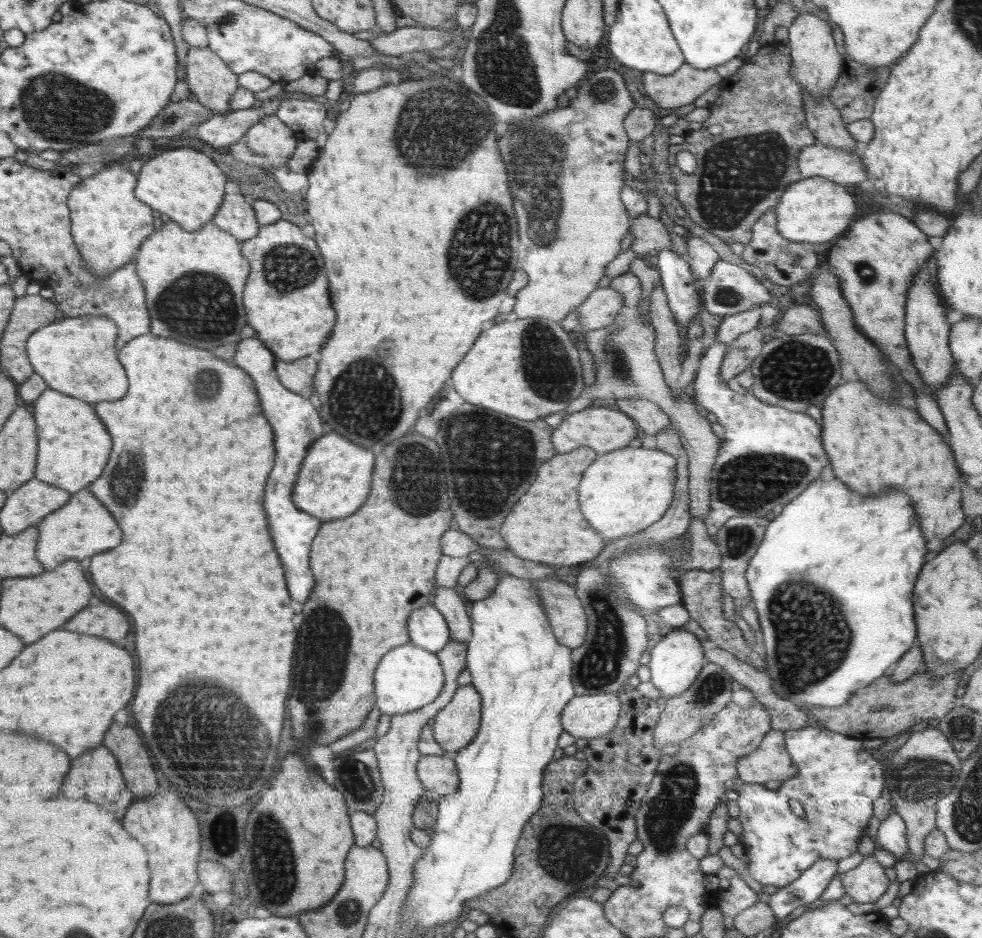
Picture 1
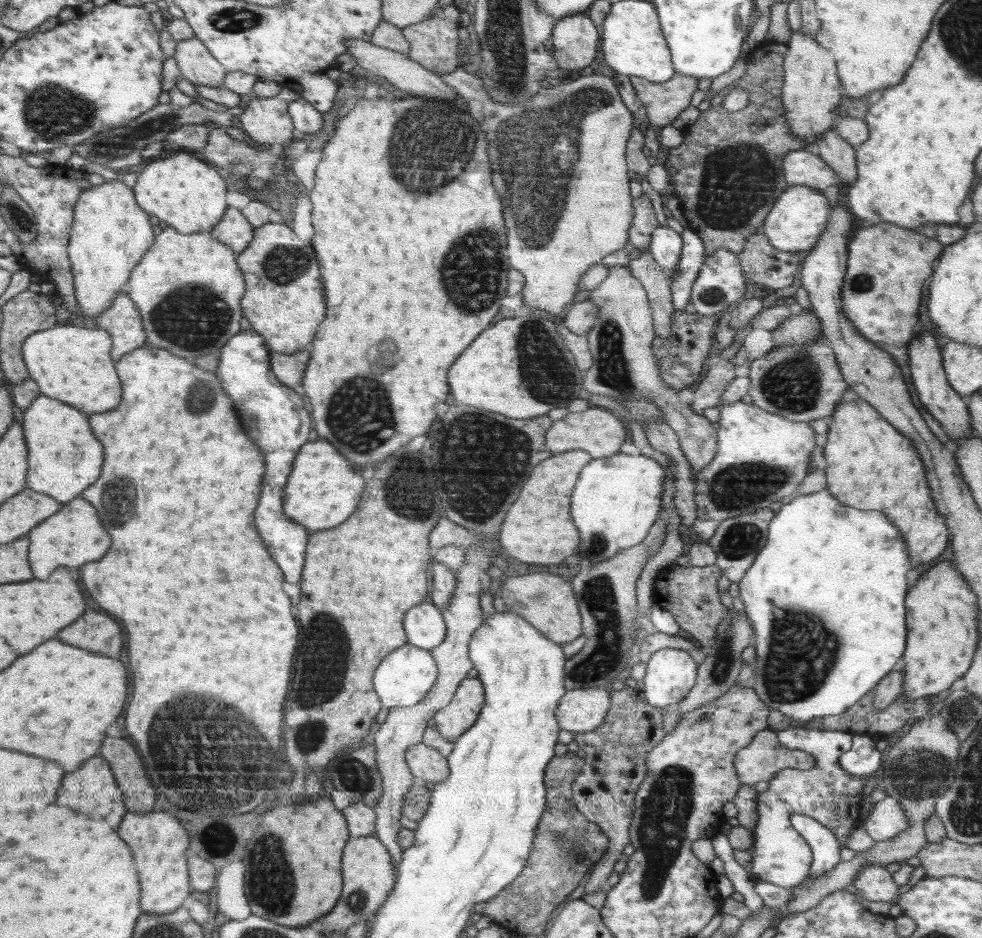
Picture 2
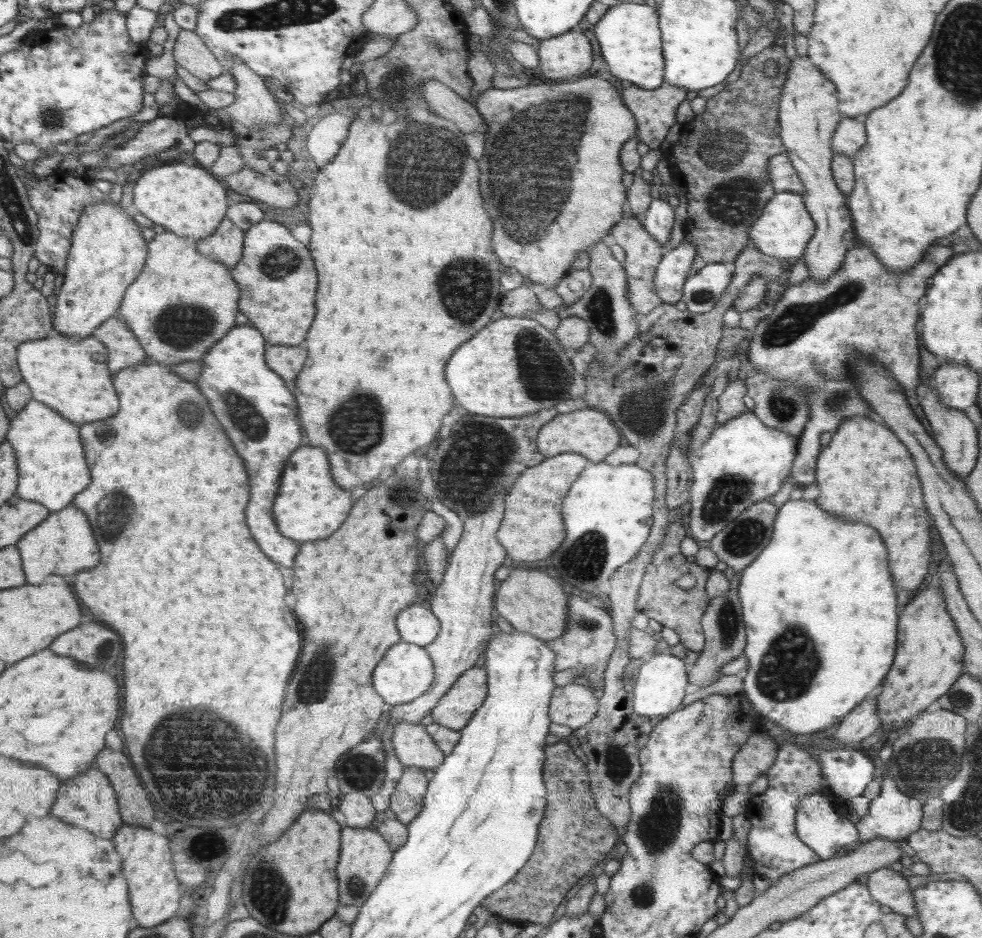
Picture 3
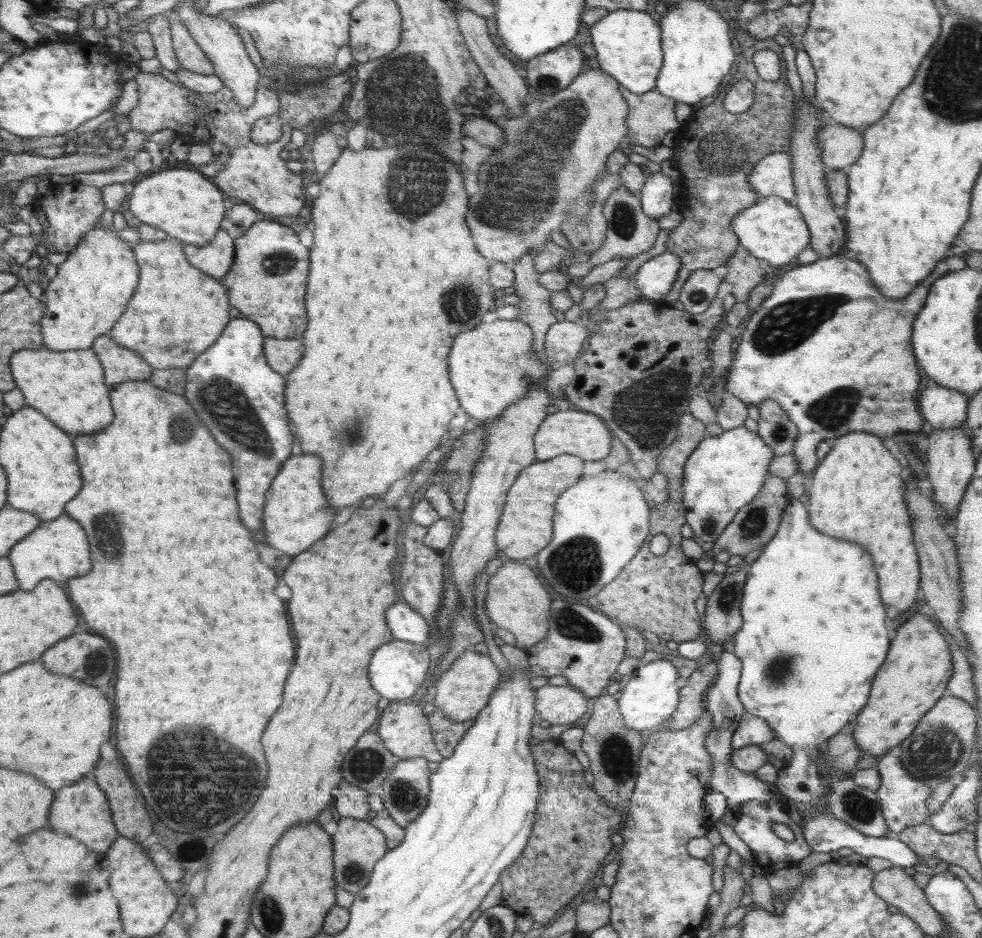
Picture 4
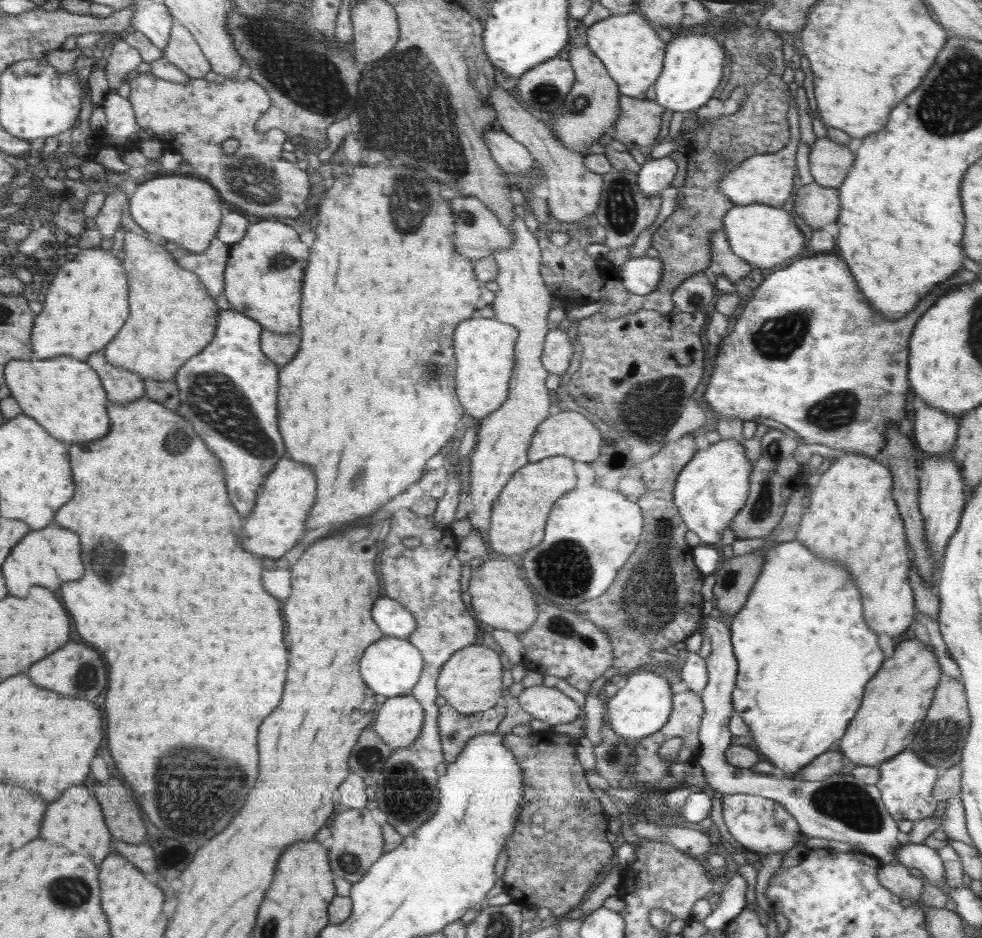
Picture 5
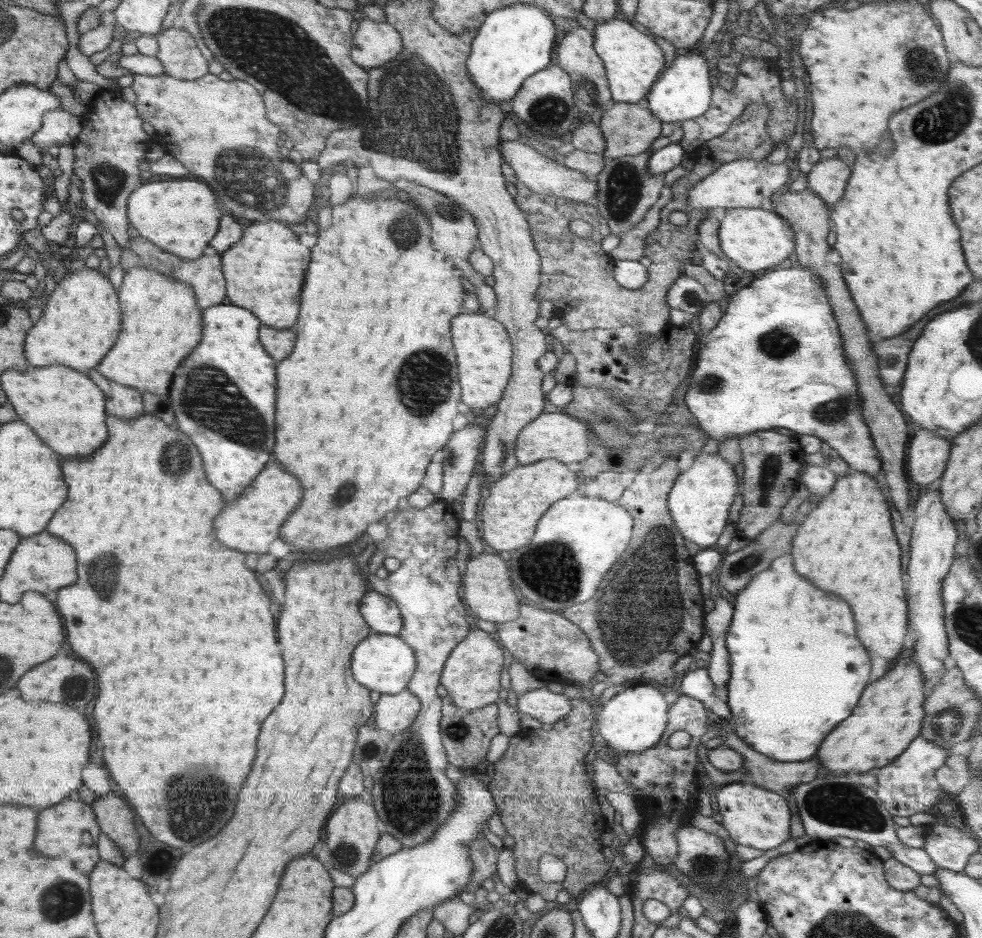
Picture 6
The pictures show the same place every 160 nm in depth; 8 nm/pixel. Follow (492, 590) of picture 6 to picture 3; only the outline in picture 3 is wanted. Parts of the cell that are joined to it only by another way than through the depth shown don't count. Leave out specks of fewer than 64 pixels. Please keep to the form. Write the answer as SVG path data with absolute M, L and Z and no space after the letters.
M512 570L506 580L500 582L500 591L496 592L495 604L497 616L508 620L514 629L530 634L538 640L555 640L566 631L566 603L568 594L562 584L550 578L542 570Z

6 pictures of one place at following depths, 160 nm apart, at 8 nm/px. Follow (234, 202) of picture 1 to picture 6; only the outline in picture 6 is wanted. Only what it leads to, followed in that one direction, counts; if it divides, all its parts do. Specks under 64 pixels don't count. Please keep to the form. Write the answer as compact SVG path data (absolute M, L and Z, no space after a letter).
M131 238L126 248L123 248L122 258L119 262L127 273L129 268L142 265L149 269L156 269L167 277L172 277L177 281L191 284L195 290L197 304L201 309L210 308L222 304L222 300L227 296L227 281L223 275L222 254L214 247L210 246L203 252L199 259L185 259L176 256L174 253L168 252L160 248L152 241L144 240L144 238Z

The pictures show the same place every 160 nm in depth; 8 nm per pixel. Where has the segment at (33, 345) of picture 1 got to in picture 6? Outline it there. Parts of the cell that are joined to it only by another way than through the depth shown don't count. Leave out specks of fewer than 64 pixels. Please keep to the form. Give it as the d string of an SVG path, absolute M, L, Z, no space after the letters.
M68 365L29 366L22 372L12 369L3 373L1 384L18 419L28 423L61 456L61 462L88 456L106 442L106 396L95 381L78 369Z

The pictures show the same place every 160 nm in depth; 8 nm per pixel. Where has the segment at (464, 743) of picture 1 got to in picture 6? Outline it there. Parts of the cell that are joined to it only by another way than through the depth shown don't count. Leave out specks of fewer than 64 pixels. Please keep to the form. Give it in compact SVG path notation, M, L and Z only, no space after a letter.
M472 628L472 633L460 643L447 659L442 683L448 696L460 709L474 711L498 702L500 690L500 672L504 664L504 650L500 644L479 628Z

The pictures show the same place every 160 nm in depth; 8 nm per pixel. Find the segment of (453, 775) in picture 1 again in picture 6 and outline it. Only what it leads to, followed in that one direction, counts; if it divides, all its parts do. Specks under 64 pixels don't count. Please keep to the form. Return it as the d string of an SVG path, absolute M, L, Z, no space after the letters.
M407 688L398 694L381 693L372 724L384 735L392 737L411 726L422 710L422 701Z

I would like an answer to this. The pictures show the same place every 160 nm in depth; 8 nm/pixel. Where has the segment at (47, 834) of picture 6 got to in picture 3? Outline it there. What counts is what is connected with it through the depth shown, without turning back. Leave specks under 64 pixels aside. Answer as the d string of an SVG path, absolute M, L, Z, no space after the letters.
M96 767L88 769L88 772L72 780L64 780L64 784L60 786L60 796L52 806L52 816L60 816L60 820L68 820L68 824L80 824L80 828L92 828L96 836L112 838L114 832L124 823L116 804L117 792L112 788L108 776Z

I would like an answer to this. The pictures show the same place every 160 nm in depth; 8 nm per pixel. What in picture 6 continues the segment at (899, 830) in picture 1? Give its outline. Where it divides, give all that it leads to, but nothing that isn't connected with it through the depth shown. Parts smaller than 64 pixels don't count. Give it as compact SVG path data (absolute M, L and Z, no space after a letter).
M919 735L890 764L876 769L877 797L892 816L910 817L918 812L928 812L939 800L943 793L936 782L935 772L944 766L946 757L950 755L949 749L942 748Z

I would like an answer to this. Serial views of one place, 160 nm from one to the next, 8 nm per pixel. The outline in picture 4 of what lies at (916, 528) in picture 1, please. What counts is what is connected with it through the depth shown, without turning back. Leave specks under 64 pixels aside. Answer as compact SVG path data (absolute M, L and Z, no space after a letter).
M792 498L785 506L776 534L765 544L747 573L741 602L743 623L740 631L734 634L730 647L742 665L737 695L745 713L766 720L775 732L775 739L794 751L778 770L775 785L791 803L791 810L812 852L831 853L849 848L867 859L872 856L886 858L896 867L924 864L924 858L896 838L873 837L854 830L846 821L831 815L827 802L823 801L827 790L815 763L817 752L868 703L873 680L885 661L891 642L872 557L860 544L816 532L808 515L804 499Z

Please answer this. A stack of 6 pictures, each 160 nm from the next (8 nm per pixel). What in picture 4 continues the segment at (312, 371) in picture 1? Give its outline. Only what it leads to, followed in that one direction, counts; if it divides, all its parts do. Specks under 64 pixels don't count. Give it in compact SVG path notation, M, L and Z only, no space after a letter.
M268 337L264 343L264 352L267 355L267 363L275 372L286 375L296 368L296 362L300 362L304 354L304 342L296 338L282 340Z

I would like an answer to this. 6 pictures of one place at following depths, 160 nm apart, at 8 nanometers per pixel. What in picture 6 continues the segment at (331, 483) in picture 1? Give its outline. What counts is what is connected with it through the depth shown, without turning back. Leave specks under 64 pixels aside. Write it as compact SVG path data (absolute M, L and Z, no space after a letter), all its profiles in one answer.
M276 460L268 463L268 468L260 471L259 476L236 500L227 501L228 512L216 520L216 532L220 532L220 540L228 544L228 548L236 548L240 552L257 554L268 553L270 542L280 537L280 526L296 510L302 498L302 486L290 472L280 472L280 464Z

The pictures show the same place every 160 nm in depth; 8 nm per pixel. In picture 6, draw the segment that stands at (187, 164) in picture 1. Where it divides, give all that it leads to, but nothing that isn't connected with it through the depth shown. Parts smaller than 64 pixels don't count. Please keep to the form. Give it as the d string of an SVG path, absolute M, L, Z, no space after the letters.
M160 180L140 185L127 200L127 216L144 240L185 259L199 259L210 246L220 222L212 190L198 180Z

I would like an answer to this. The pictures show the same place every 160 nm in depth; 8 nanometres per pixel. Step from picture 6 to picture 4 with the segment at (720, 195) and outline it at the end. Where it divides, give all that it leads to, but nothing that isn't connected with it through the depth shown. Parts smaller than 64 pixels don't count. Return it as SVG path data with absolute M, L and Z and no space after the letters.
M771 153L762 158L752 169L748 177L749 183L758 197L781 196L793 202L795 186L792 174L792 155Z

